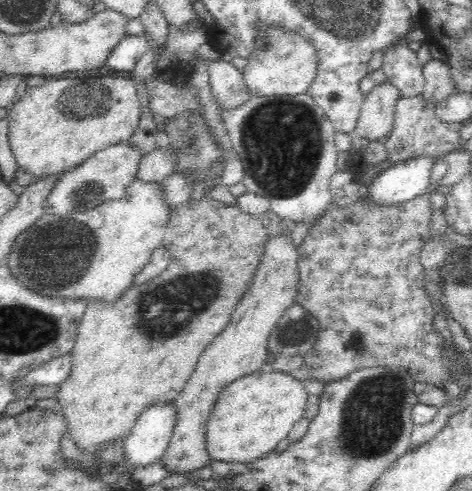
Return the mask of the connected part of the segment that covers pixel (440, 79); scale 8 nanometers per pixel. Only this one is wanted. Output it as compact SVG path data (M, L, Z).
M433 57L422 66L422 75L425 81L422 95L426 99L432 99L434 104L440 106L454 90L449 67L441 57Z

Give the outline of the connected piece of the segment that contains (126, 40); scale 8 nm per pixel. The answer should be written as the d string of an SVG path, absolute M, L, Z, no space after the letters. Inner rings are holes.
M127 35L112 49L105 65L112 70L133 70L148 49L146 36Z

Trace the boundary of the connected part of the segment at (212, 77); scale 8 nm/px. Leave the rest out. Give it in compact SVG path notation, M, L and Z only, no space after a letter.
M222 59L209 64L209 83L216 106L232 110L248 102L252 94L241 73L231 62Z

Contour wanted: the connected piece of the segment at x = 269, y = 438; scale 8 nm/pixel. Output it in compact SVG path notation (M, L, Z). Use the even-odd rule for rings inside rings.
M267 368L226 386L207 423L206 448L211 460L248 463L268 456L305 416L308 395L304 382Z

